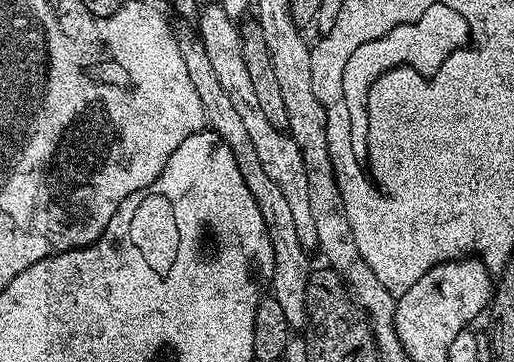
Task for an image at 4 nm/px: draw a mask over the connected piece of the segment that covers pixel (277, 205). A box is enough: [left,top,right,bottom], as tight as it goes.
[174,24,313,331]

